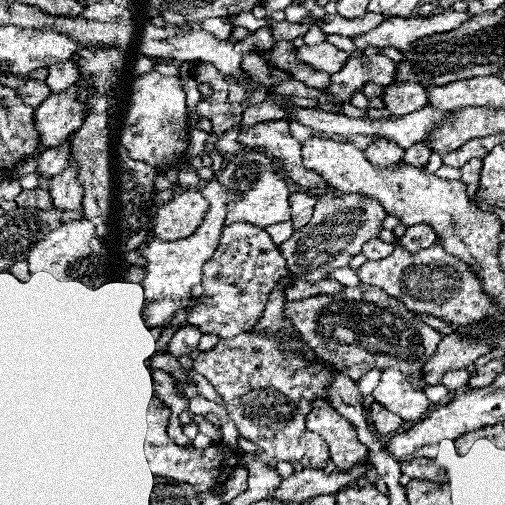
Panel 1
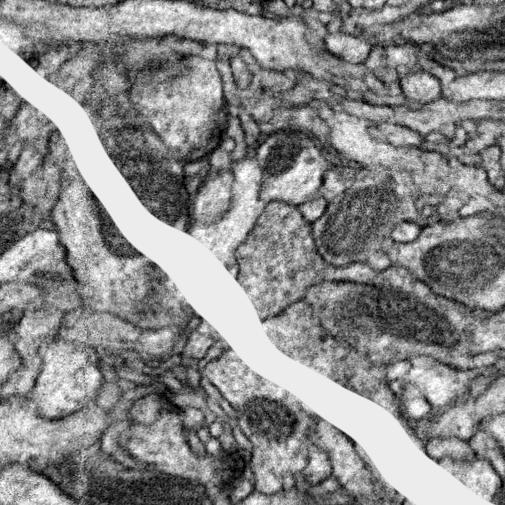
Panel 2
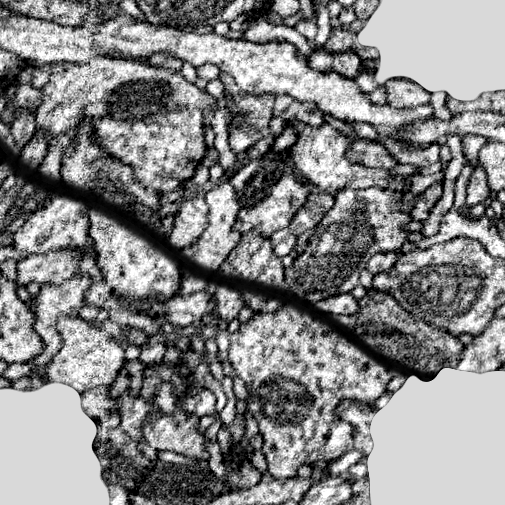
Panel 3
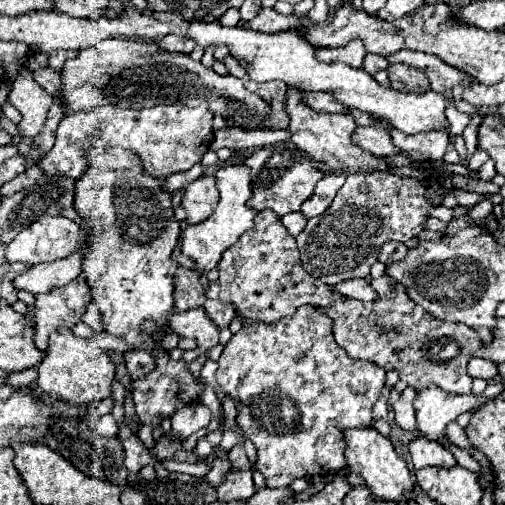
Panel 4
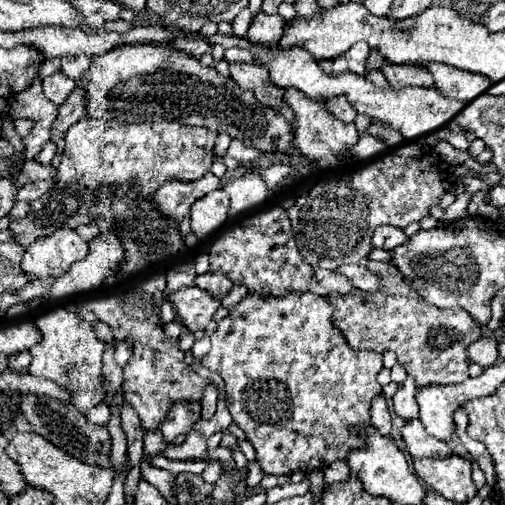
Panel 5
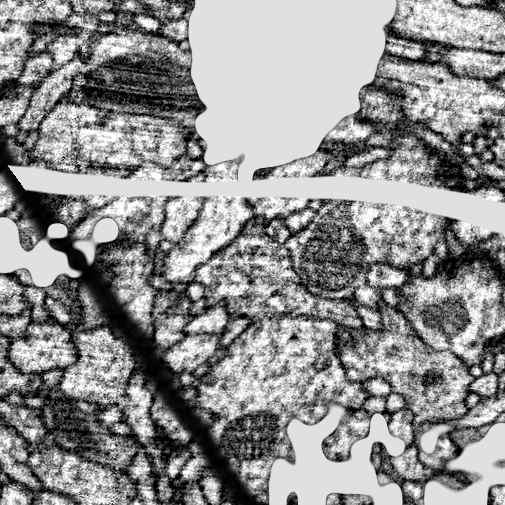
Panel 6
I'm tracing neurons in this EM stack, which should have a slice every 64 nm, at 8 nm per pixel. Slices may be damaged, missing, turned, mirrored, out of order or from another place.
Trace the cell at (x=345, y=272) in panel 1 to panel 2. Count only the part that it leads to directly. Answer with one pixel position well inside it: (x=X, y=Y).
(x=380, y=261)

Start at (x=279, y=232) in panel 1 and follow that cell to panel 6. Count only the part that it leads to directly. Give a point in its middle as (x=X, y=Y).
(x=277, y=229)

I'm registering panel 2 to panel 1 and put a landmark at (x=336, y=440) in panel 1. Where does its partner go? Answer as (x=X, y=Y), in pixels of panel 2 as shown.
(x=334, y=454)

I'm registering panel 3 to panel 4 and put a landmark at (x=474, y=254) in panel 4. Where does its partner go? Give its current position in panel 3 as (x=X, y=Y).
(x=469, y=262)

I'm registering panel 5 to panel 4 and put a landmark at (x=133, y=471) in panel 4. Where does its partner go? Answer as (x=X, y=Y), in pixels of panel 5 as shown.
(x=129, y=463)

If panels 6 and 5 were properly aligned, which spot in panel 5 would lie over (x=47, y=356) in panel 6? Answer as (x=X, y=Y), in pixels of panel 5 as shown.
(x=15, y=337)

